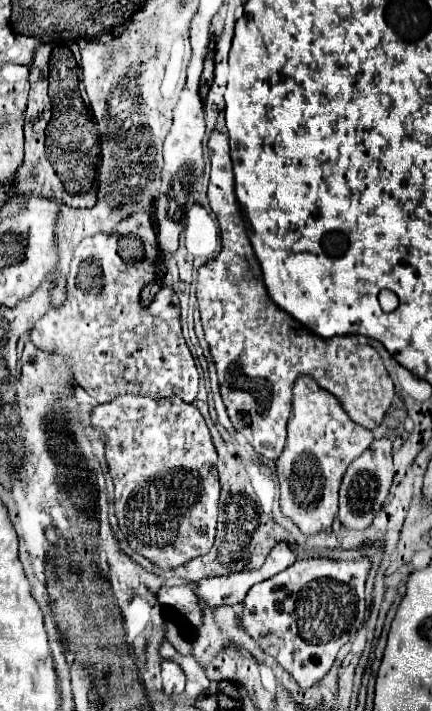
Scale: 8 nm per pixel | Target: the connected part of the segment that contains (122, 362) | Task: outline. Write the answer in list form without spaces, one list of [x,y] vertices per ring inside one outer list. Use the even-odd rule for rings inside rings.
[[[137,210],[133,216],[123,220],[109,236],[97,234],[93,238],[85,238],[73,254],[65,304],[47,312],[33,326],[31,340],[35,346],[69,356],[73,360],[75,382],[99,404],[105,404],[119,394],[137,394],[149,398],[179,396],[183,402],[193,402],[199,392],[199,372],[181,332],[179,296],[163,282],[153,302],[149,306],[141,304],[141,290],[147,284],[157,282],[155,258],[157,238],[151,216],[143,210]]]

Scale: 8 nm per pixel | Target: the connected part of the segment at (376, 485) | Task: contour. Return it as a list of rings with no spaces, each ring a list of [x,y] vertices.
[[[379,438],[373,440],[373,444],[357,458],[353,460],[353,464],[349,464],[343,482],[341,482],[341,490],[339,490],[339,518],[341,524],[347,528],[367,528],[375,514],[381,510],[385,496],[389,494],[391,482],[393,482],[393,462],[391,462],[391,440],[389,438]]]

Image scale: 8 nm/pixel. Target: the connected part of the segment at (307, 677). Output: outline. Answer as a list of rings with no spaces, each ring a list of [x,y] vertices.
[[[303,558],[297,560],[285,572],[255,584],[245,600],[243,600],[243,614],[237,616],[237,626],[243,628],[263,652],[273,656],[293,678],[295,682],[307,690],[323,680],[329,674],[337,652],[343,644],[351,642],[353,634],[357,632],[359,624],[365,618],[367,604],[365,604],[365,580],[371,570],[369,558],[359,560],[331,560],[331,558]]]

